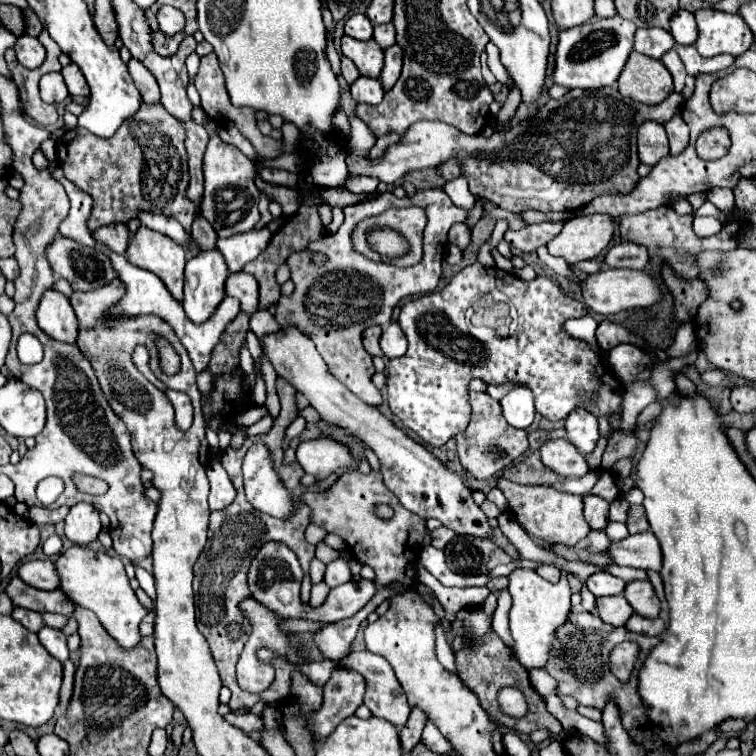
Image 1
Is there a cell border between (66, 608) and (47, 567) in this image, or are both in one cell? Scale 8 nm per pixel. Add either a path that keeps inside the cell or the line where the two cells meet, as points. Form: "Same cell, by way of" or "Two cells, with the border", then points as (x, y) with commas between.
Two cells, with the border (16, 573), (25, 584), (29, 584), (33, 588), (46, 591), (59, 588)

